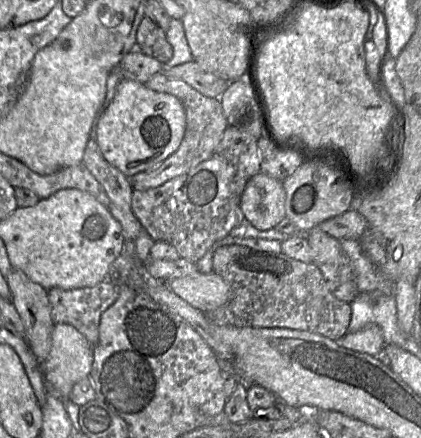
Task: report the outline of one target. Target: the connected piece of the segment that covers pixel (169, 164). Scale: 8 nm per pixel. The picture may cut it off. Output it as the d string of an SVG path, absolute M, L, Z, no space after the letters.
M164 72L153 75L145 85L156 92L173 95L181 102L185 112L186 128L178 149L160 165L151 171L139 172L127 177L133 190L139 191L158 187L177 176L187 173L201 162L209 159L227 127L227 121L219 99L205 97L185 82L169 78Z

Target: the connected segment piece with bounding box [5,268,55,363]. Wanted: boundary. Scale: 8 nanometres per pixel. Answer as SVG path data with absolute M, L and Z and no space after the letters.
M13 268L5 277L16 308L26 330L26 341L36 359L43 363L51 349L51 319L48 290L32 282L23 271Z

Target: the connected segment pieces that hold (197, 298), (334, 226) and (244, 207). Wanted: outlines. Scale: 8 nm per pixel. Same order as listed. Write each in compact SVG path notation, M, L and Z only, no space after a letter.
M196 273L165 282L167 287L192 307L208 313L225 305L230 299L230 289L215 273Z
M349 209L343 214L321 222L318 227L331 237L358 240L364 233L367 222L356 210Z
M261 172L247 182L240 199L240 208L253 227L274 229L285 217L283 182Z

